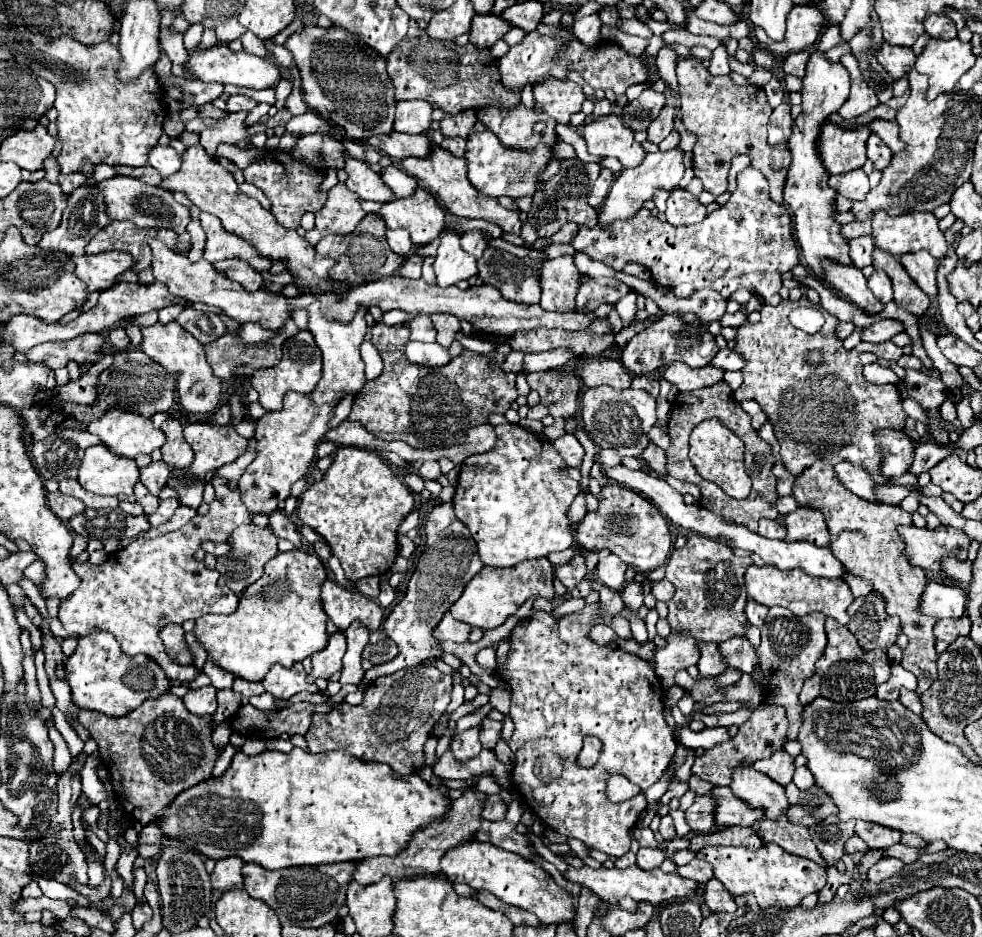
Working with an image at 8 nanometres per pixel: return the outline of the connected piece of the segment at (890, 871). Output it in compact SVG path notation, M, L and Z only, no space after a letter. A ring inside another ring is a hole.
M881 858L879 862L875 862L871 868L869 868L869 880L877 882L877 880L885 880L885 878L891 878L893 874L897 874L905 864L897 858Z

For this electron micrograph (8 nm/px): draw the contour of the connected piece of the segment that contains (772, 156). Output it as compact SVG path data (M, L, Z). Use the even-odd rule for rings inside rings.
M681 58L677 62L677 82L679 82L679 94L681 94L681 112L683 112L683 124L697 136L697 144L693 148L693 170L695 176L703 182L703 188L711 192L713 196L719 196L727 192L727 168L731 166L731 158L735 154L749 154L751 166L757 168L771 186L771 198L777 204L783 204L783 186L785 186L785 174L789 170L791 152L787 144L769 144L767 142L767 122L773 112L773 108L767 102L767 96L763 88L757 88L753 84L735 84L729 76L713 76L697 58Z

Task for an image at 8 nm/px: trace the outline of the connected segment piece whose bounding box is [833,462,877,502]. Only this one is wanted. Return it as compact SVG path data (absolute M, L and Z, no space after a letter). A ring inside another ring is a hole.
M839 462L833 470L835 470L835 478L845 490L857 494L863 500L873 502L873 492L877 484L869 478L869 474L863 468L851 466L851 462Z

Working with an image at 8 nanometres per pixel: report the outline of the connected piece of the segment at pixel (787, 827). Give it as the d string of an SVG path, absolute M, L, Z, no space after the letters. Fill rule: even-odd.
M785 810L777 820L763 820L759 824L758 832L765 842L775 842L781 848L785 848L787 852L805 856L813 862L817 862L821 868L827 870L827 862L821 858L817 846L813 844L813 840L807 836L807 828L803 826L795 826L787 820Z

